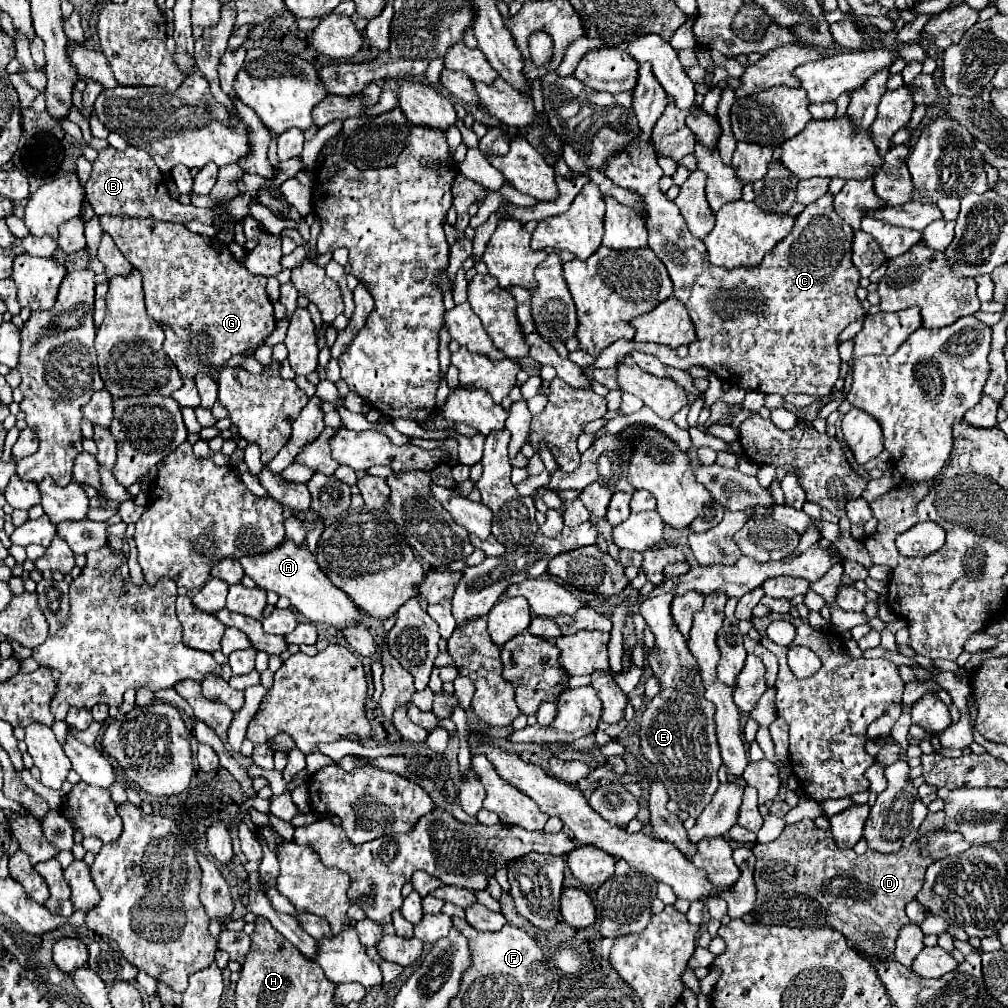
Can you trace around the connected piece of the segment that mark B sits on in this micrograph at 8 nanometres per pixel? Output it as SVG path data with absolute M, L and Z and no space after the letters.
M106 147L100 151L98 159L92 163L90 179L86 181L86 199L92 205L96 215L128 215L128 217L154 217L160 221L174 221L184 224L192 219L200 219L210 225L216 219L212 209L198 209L194 205L180 205L168 195L166 179L152 157L144 149L128 147L126 151L118 151L114 147Z

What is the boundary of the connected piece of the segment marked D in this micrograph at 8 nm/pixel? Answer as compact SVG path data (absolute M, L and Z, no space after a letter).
M928 813L918 829L916 841L908 847L882 855L874 851L866 851L866 855L856 855L854 849L838 849L830 831L820 831L812 819L802 819L798 823L786 825L778 839L772 843L760 845L756 843L752 853L756 857L754 881L758 889L758 899L752 915L760 925L790 925L790 927L832 927L846 935L848 943L868 955L890 957L894 951L894 943L898 939L900 929L908 923L904 907L908 901L916 897L924 883L924 871L928 867L928 859L920 857L918 839L928 831L936 831L944 827L944 813Z

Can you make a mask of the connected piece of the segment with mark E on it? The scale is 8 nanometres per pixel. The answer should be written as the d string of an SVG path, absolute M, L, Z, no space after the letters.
M662 593L642 601L638 607L640 615L646 619L656 637L656 647L648 653L646 661L660 683L660 693L646 703L640 719L638 755L654 767L658 779L666 785L670 799L674 799L680 809L688 811L690 817L698 817L712 801L710 797L720 785L716 773L722 765L722 759L712 719L714 709L712 703L704 697L700 667L696 665L686 639L672 621L672 599L674 593Z

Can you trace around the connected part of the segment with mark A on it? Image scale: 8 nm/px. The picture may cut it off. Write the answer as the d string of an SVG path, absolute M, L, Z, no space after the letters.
M290 539L282 541L276 549L268 553L254 555L254 557L242 557L240 563L244 567L244 573L252 577L260 589L274 591L280 597L288 597L292 601L292 607L296 607L310 621L324 621L324 623L334 625L336 629L342 629L348 623L364 617L360 609L352 605L352 599L348 599L344 591L336 589L332 581L328 581L328 577L320 571L316 563L316 555L310 553L306 547L296 545Z

